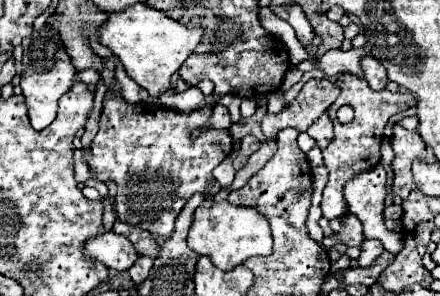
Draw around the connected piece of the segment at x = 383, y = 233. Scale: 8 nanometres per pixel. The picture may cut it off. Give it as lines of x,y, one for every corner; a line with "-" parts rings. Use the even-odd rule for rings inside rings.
382,164
352,178
344,186
344,198
350,212
362,222
366,238
378,238
392,254
402,250
402,236
386,230
382,218
386,198
386,170

